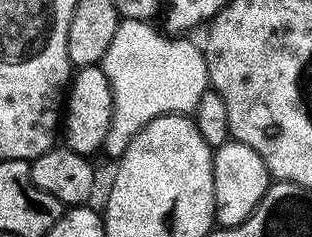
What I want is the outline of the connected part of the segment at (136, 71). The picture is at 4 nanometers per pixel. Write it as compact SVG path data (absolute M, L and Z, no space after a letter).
M121 20L117 27L117 34L106 53L102 68L110 79L110 87L114 95L114 115L112 116L111 144L127 147L132 140L148 125L159 117L172 114L192 115L202 103L202 99L210 92L208 79L208 64L204 58L204 50L198 44L191 45L188 39L177 39L172 35L165 35L155 24L145 21Z

